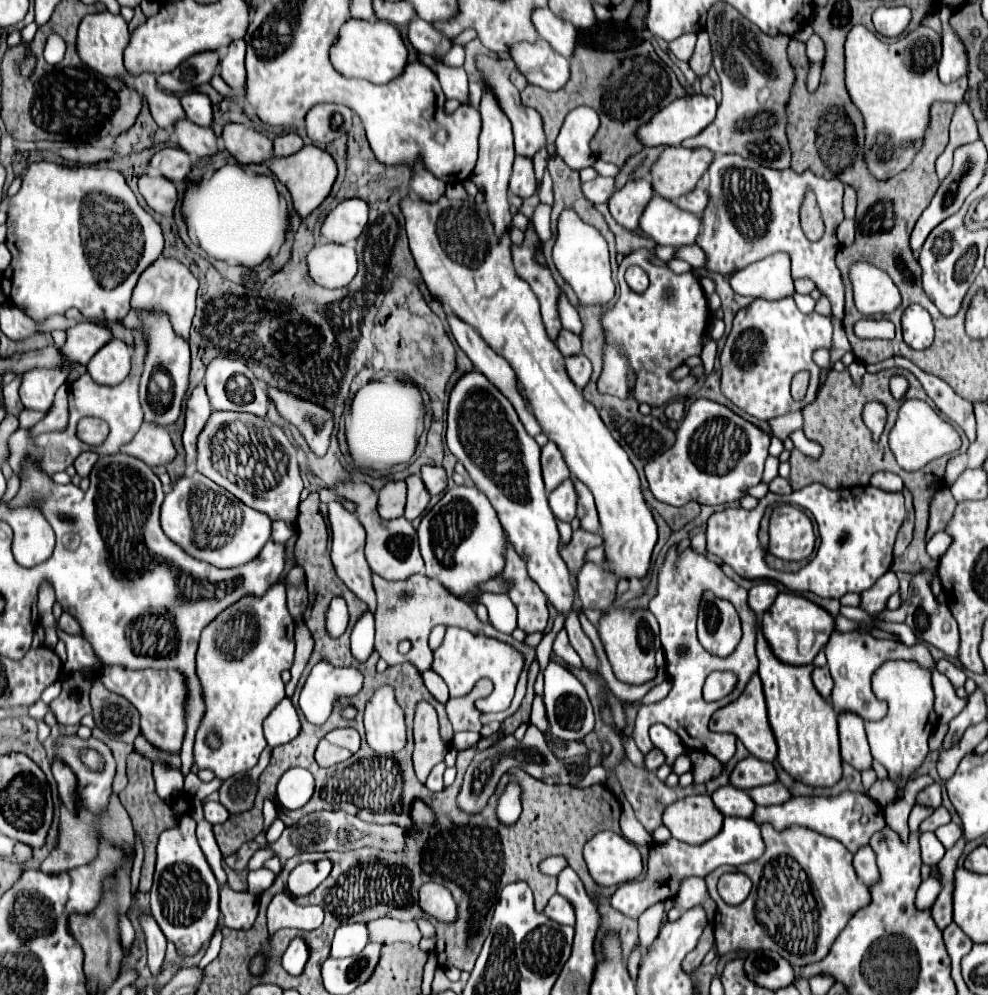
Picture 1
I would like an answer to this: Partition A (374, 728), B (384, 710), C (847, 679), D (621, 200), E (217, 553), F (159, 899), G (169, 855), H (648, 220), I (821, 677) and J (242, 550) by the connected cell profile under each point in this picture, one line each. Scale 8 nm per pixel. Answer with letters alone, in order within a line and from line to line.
A B
C
D
E J
F G
H
I

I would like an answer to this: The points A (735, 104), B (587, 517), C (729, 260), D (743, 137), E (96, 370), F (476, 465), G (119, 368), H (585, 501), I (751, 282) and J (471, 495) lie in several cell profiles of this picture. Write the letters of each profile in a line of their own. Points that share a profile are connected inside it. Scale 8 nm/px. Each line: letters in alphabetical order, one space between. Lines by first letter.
A D
B H
C
E G
F
I
J

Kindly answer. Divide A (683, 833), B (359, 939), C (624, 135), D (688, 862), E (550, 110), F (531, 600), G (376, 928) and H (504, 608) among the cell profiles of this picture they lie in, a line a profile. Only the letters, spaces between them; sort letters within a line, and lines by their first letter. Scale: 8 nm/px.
A
B
C E
D
F
G
H

